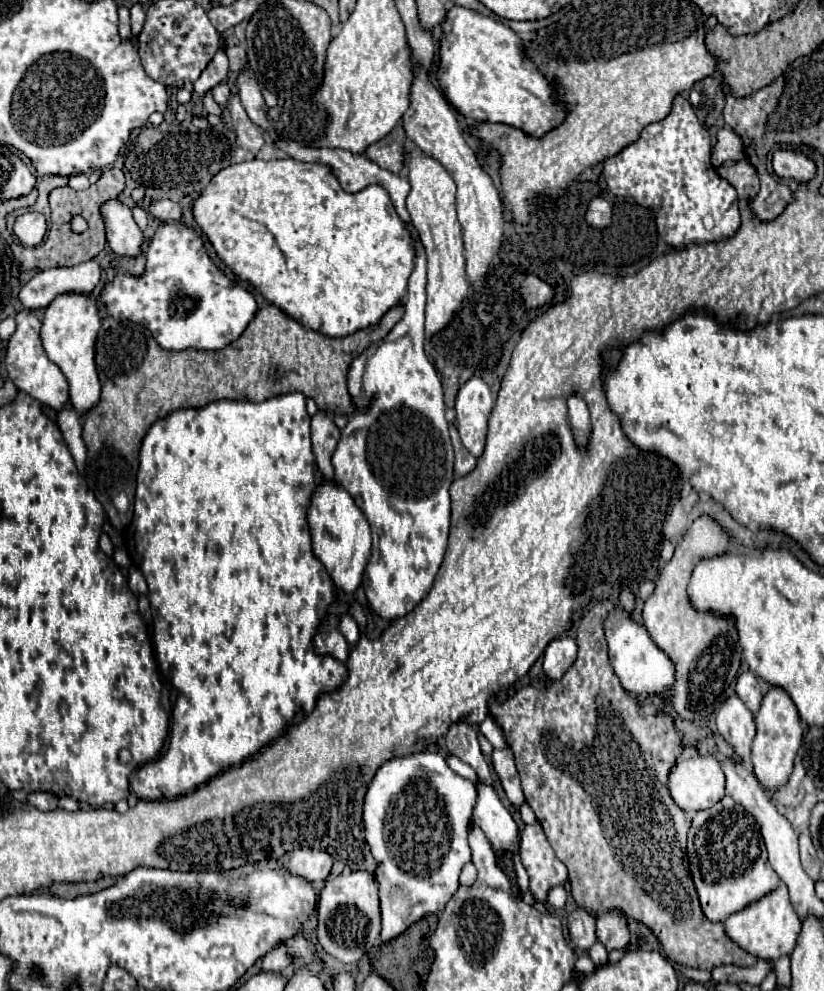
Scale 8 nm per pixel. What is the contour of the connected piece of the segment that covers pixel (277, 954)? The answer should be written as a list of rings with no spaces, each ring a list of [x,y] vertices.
[[[278,945],[274,951],[270,951],[264,959],[262,959],[262,967],[260,971],[266,971],[266,973],[282,973],[282,975],[290,975],[286,973],[290,967],[286,963],[286,955],[284,955],[284,949],[282,945]]]

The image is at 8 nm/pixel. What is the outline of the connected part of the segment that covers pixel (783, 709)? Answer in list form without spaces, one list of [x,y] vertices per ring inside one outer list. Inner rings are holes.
[[[772,687],[764,695],[760,711],[756,715],[756,737],[752,743],[752,767],[764,791],[776,793],[780,787],[788,783],[794,769],[794,757],[800,745],[802,745],[802,725],[796,705],[792,703],[792,699],[784,689]]]

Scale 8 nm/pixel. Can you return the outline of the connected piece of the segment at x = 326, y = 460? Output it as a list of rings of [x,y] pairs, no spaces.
[[[316,413],[312,417],[312,451],[316,457],[318,471],[326,481],[334,479],[330,457],[336,449],[338,439],[340,439],[340,429],[334,425],[334,421],[324,413]]]

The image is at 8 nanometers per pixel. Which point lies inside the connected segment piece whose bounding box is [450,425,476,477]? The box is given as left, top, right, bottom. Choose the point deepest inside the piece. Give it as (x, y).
(464, 463)

